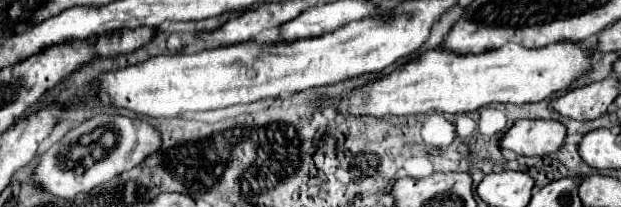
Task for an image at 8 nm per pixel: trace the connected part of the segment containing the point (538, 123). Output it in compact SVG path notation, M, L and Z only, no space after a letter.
M519 119L499 139L499 149L509 149L517 155L535 157L555 153L565 139L565 127L559 121Z

